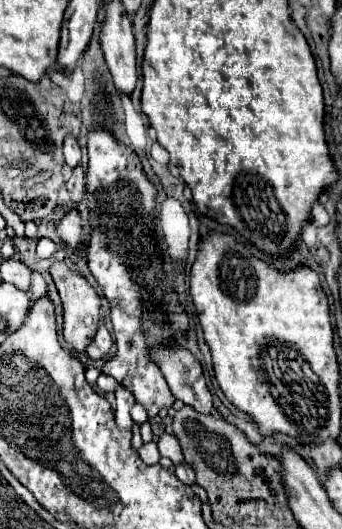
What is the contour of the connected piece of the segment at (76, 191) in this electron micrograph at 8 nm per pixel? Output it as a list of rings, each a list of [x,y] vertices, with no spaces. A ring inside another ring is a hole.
[[[77,166],[73,170],[73,176],[67,180],[67,192],[73,204],[79,204],[83,200],[83,190],[85,190],[85,170]]]

